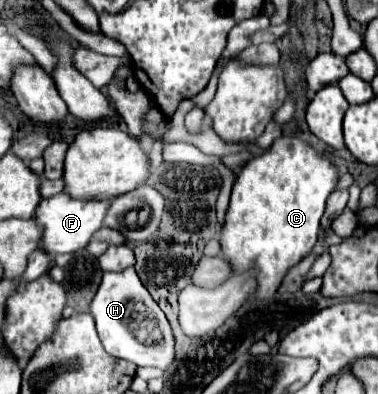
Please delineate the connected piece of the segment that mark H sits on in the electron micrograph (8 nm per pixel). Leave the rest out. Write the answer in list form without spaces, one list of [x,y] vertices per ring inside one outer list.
[[[133,267],[119,273],[103,273],[103,281],[91,301],[91,315],[97,325],[99,339],[107,353],[119,359],[133,361],[143,367],[167,369],[175,359],[175,337],[165,313],[153,301],[149,291],[139,281]]]

